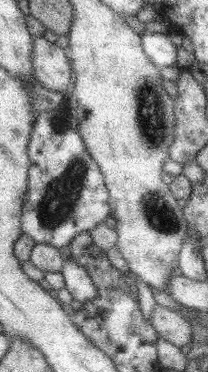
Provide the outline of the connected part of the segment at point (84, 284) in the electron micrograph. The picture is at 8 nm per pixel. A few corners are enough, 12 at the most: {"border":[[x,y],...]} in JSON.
{"border":[[69,257],[59,272],[73,300],[86,304],[96,297],[86,270]]}

